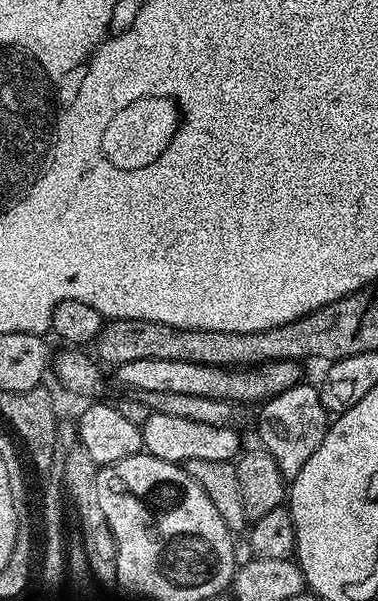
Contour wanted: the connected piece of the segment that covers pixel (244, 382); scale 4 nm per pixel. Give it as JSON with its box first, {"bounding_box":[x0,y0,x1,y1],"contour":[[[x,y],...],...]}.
{"bounding_box":[115,358,303,405],"contour":[[[144,358],[141,361],[130,361],[118,366],[115,373],[117,379],[133,393],[148,392],[180,392],[191,393],[192,396],[225,399],[234,405],[254,403],[260,405],[265,400],[291,389],[302,382],[303,375],[298,364],[291,360],[268,362],[256,369],[230,369],[229,367],[209,367],[207,364],[193,364],[191,361],[159,360]]]}

